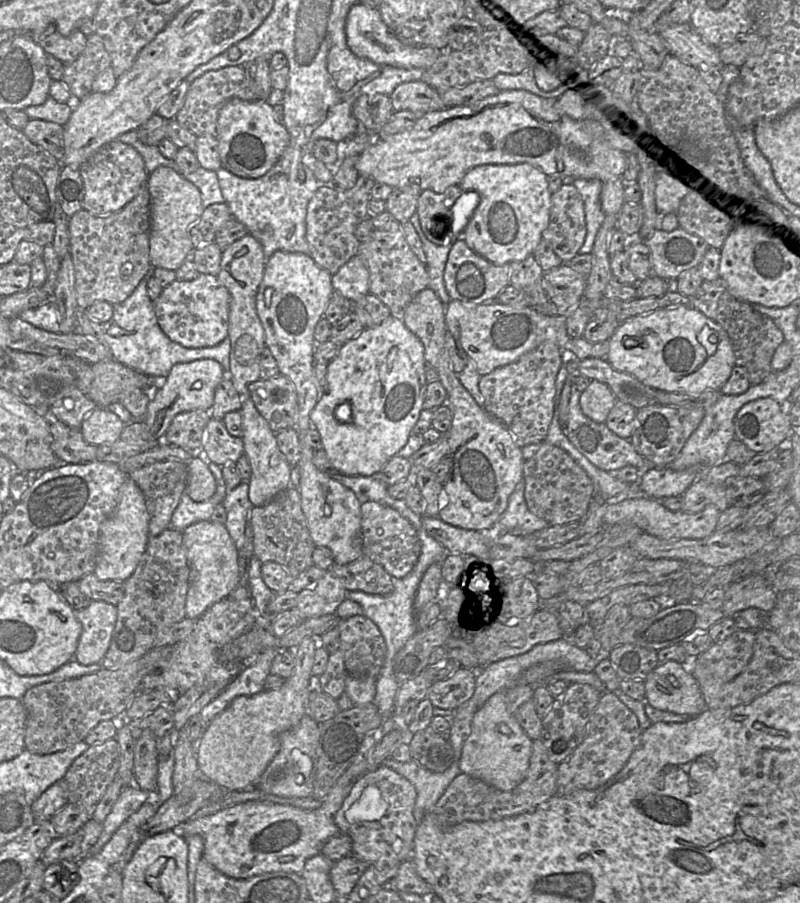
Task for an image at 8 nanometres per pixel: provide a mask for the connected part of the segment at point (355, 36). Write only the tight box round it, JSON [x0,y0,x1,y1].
[345,2,442,69]

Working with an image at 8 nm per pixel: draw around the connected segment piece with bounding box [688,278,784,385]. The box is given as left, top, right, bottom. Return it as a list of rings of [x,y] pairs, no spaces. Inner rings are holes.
[[[720,278],[703,281],[696,292],[688,297],[688,305],[718,323],[727,332],[735,356],[735,365],[746,369],[750,385],[761,383],[769,375],[772,371],[772,356],[784,341],[782,332],[769,317],[755,311],[751,304],[732,296],[726,283]]]

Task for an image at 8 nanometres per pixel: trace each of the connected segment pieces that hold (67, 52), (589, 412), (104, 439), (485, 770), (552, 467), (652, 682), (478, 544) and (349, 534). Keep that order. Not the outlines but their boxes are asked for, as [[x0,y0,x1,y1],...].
[[29,24,87,65],[580,380,616,423],[79,407,124,446],[459,691,533,791],[521,441,594,526],[644,664,706,717],[422,516,508,563],[295,444,363,564]]

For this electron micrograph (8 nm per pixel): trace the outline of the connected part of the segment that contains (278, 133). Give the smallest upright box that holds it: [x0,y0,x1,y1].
[216,100,290,179]

